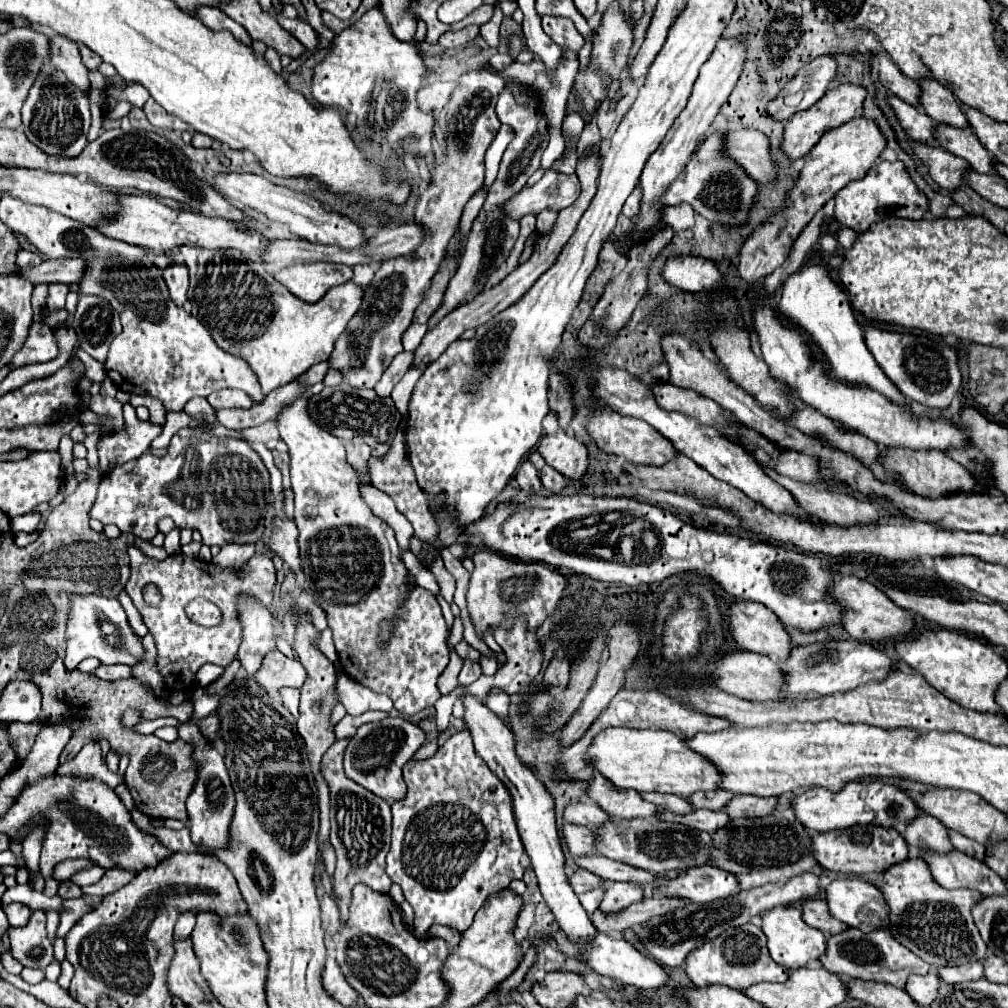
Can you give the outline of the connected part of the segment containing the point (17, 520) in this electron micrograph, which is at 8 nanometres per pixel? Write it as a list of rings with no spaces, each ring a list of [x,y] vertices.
[[[24,513],[20,517],[14,517],[12,519],[12,529],[14,531],[34,531],[36,525],[40,521],[40,513]]]

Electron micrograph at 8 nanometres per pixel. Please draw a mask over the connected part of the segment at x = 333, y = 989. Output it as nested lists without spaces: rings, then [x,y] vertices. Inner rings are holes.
[[[326,957],[324,969],[322,969],[322,985],[330,997],[334,997],[338,1003],[342,1003],[346,1007],[354,1005],[354,1001],[358,997],[358,993],[344,979],[334,957]]]

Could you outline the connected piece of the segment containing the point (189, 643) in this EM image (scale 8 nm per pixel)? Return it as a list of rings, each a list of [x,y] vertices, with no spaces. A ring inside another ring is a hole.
[[[128,543],[130,555],[130,579],[126,583],[126,593],[134,601],[136,609],[140,611],[146,627],[156,639],[158,649],[158,667],[166,679],[168,689],[186,689],[194,685],[194,675],[204,663],[214,663],[220,667],[230,665],[236,657],[238,645],[242,641],[242,629],[236,621],[234,601],[238,593],[250,593],[262,599],[266,607],[272,603],[272,587],[276,583],[276,569],[268,555],[254,555],[244,567],[240,569],[222,569],[212,563],[200,561],[198,557],[186,555],[170,555],[164,561],[144,555],[134,543]],[[242,575],[242,579],[238,579]],[[146,583],[156,583],[162,593],[162,603],[158,607],[150,607],[142,599],[142,587]],[[196,597],[204,597],[216,603],[224,615],[224,621],[218,627],[202,627],[188,619],[186,605]]]

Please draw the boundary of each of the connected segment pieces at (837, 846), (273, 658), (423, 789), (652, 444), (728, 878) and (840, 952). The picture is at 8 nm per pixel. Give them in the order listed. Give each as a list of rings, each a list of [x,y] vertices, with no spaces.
[[[852,827],[846,831],[830,831],[830,833],[816,833],[814,837],[814,855],[818,859],[818,863],[830,871],[836,873],[848,873],[848,875],[864,875],[864,873],[882,873],[886,871],[886,867],[892,867],[896,863],[902,863],[904,859],[908,859],[908,843],[904,841],[904,837],[894,831],[894,829],[884,829],[884,827],[870,827],[870,843],[862,845],[862,843],[854,843],[852,841],[852,833],[860,833],[860,827]]]
[[[272,651],[266,655],[262,669],[256,673],[256,681],[266,689],[278,689],[284,685],[300,689],[306,681],[306,669],[300,661],[288,659],[280,651]]]
[[[468,729],[454,733],[430,759],[410,759],[404,765],[404,781],[408,785],[406,799],[392,803],[392,845],[386,857],[386,873],[402,887],[414,909],[414,935],[418,939],[428,939],[426,931],[436,923],[466,931],[488,895],[506,889],[512,879],[524,875],[520,865],[524,847],[516,831],[510,791],[476,753]]]
[[[602,411],[596,417],[592,417],[592,421],[588,423],[588,431],[594,439],[594,443],[610,455],[616,457],[624,457],[628,463],[636,463],[636,465],[662,465],[668,463],[670,459],[678,457],[680,453],[674,449],[674,445],[658,431],[654,431],[654,427],[650,427],[646,421],[642,419],[634,419],[634,417],[622,417],[618,413],[612,411]]]
[[[690,867],[678,879],[660,885],[660,895],[684,897],[694,903],[710,903],[716,899],[726,899],[740,889],[738,877],[720,867]]]
[[[854,927],[846,929],[842,935],[828,937],[826,955],[820,959],[824,967],[836,975],[850,977],[850,979],[864,979],[876,983],[888,983],[888,971],[906,971],[906,973],[928,973],[930,965],[924,963],[920,957],[910,953],[902,943],[898,943],[890,931],[872,931],[862,933]]]

